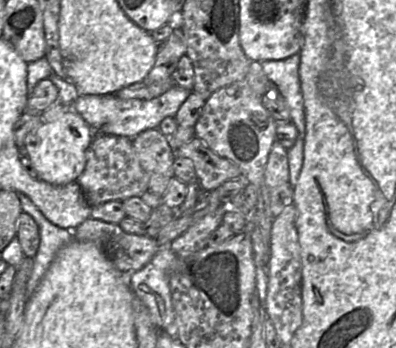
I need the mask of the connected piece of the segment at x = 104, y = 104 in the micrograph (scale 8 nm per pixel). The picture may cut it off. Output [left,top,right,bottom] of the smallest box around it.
[71,86,190,139]

